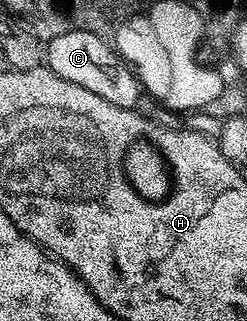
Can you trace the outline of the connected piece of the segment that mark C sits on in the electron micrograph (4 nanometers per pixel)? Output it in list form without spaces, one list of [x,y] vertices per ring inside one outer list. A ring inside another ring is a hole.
[[[74,29],[49,41],[47,66],[63,77],[63,81],[75,81],[75,85],[83,85],[83,89],[99,93],[99,97],[103,97],[103,101],[111,101],[111,105],[136,108],[137,99],[143,94],[143,88],[129,64],[106,40],[91,32]]]

